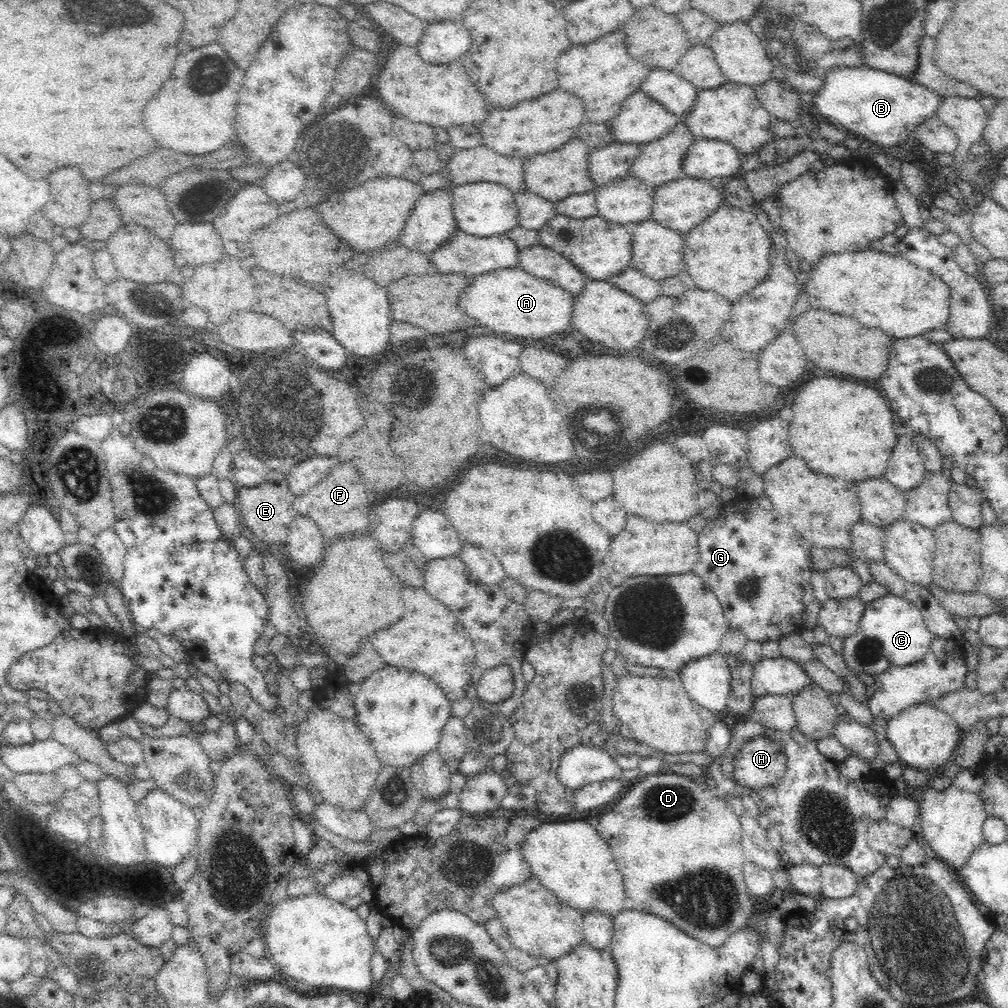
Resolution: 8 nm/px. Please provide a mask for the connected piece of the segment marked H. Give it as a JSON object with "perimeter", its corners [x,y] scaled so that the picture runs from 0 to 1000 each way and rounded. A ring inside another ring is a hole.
{"perimeter":[[[754,729],[736,737],[723,759],[734,780],[758,782],[772,778],[778,770],[780,747],[768,733]]]}

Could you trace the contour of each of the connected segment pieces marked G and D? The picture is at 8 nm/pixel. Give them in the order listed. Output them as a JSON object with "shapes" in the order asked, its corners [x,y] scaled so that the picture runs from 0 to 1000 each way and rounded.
{"shapes":[[[[755,491],[753,495],[748,494],[744,505],[738,506],[738,503],[735,502],[728,504],[728,501],[731,502],[728,498],[726,502],[720,502],[716,510],[713,510],[709,516],[702,517],[700,523],[692,530],[693,547],[691,548],[691,557],[688,560],[688,567],[696,572],[696,574],[700,576],[700,579],[704,580],[708,588],[710,588],[710,592],[713,594],[715,601],[717,602],[718,610],[724,623],[738,626],[742,635],[752,636],[754,638],[763,635],[769,635],[772,637],[781,629],[796,627],[796,624],[794,623],[795,611],[798,609],[798,603],[803,602],[808,595],[805,578],[808,565],[803,560],[804,553],[802,545],[799,543],[796,533],[768,506],[763,494],[758,491]]],[[[658,764],[656,766],[638,769],[638,774],[629,778],[619,790],[616,789],[605,806],[595,808],[595,810],[587,810],[585,817],[595,825],[595,829],[603,836],[603,839],[609,846],[616,868],[618,869],[620,888],[622,889],[622,899],[629,903],[641,904],[648,908],[659,910],[659,913],[667,915],[677,925],[683,925],[683,929],[692,931],[697,937],[702,937],[705,940],[714,940],[720,937],[720,933],[726,929],[731,923],[737,922],[742,917],[744,905],[746,905],[746,897],[740,895],[744,893],[740,887],[740,879],[738,879],[738,867],[736,867],[736,859],[738,859],[738,847],[736,847],[736,839],[734,839],[735,817],[733,810],[726,805],[726,802],[720,797],[720,793],[710,790],[696,773],[674,769],[670,766]]]]}

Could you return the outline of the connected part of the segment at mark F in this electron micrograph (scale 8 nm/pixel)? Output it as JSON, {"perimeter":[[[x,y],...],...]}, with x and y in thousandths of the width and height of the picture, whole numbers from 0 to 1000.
{"perimeter":[[[341,458],[333,462],[317,480],[313,480],[308,488],[296,492],[290,500],[290,504],[300,512],[310,514],[317,526],[319,532],[341,532],[345,528],[359,528],[363,526],[367,514],[367,500],[363,496],[363,482],[357,474],[357,468],[351,460]]]}

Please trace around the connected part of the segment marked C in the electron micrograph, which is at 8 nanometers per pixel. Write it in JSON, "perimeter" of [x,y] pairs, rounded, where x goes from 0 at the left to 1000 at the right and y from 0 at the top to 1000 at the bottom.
{"perimeter":[[[881,589],[863,597],[853,614],[849,627],[836,634],[838,659],[847,667],[870,670],[883,662],[894,662],[914,656],[922,646],[928,629],[921,625],[909,599]]]}

